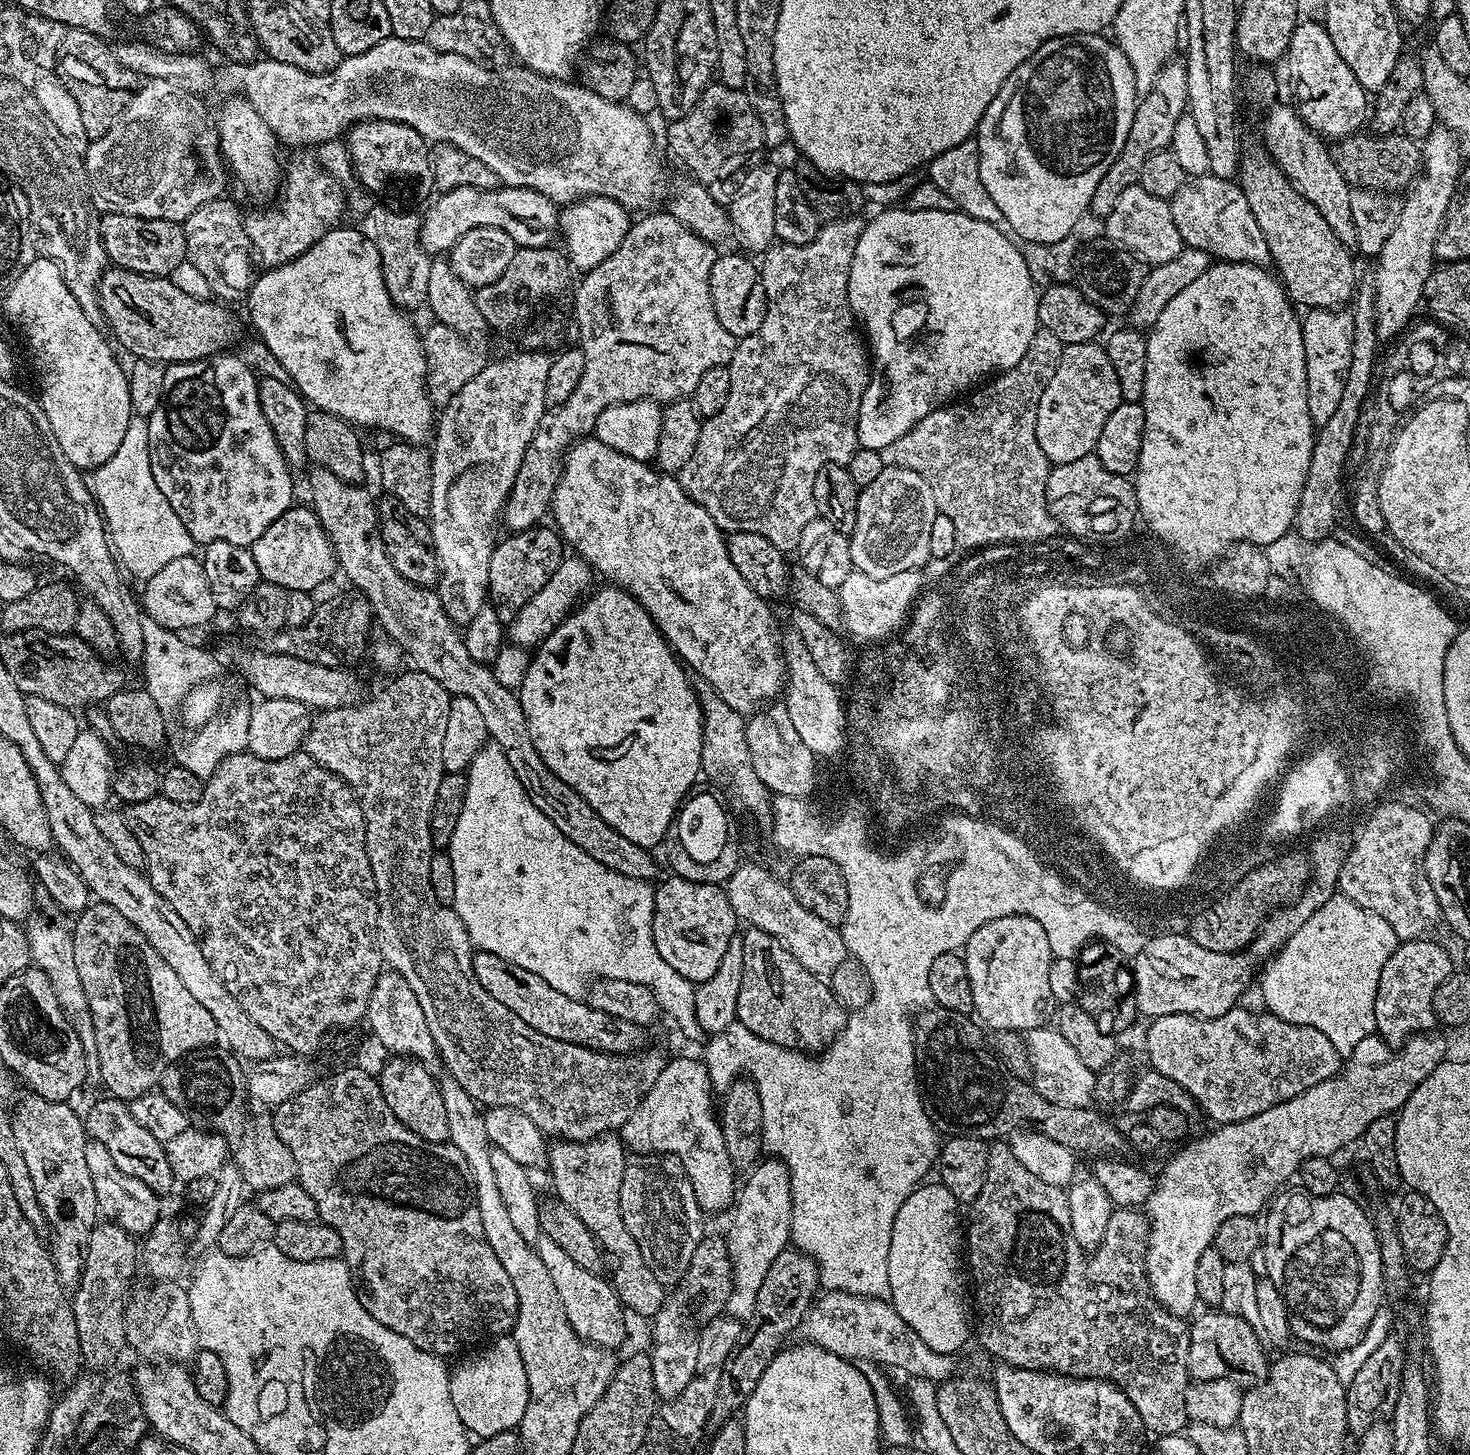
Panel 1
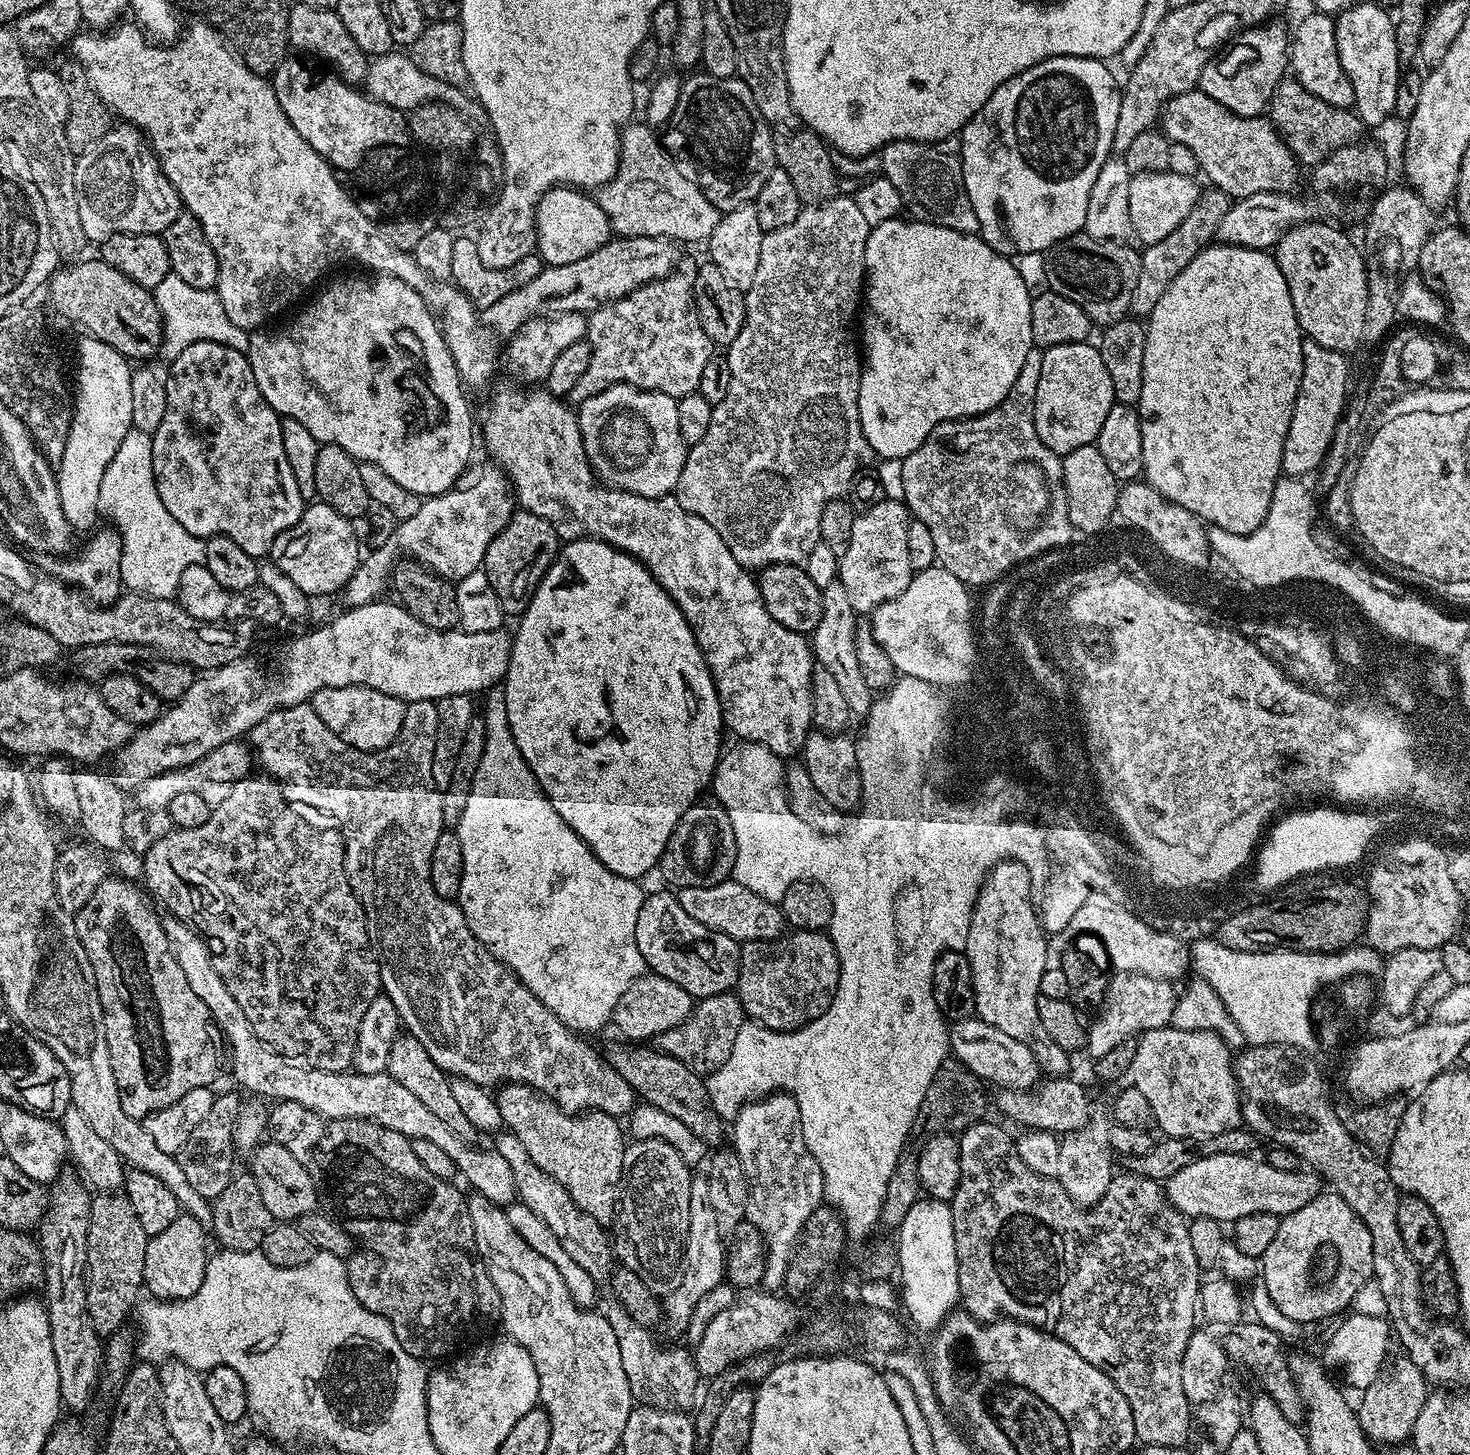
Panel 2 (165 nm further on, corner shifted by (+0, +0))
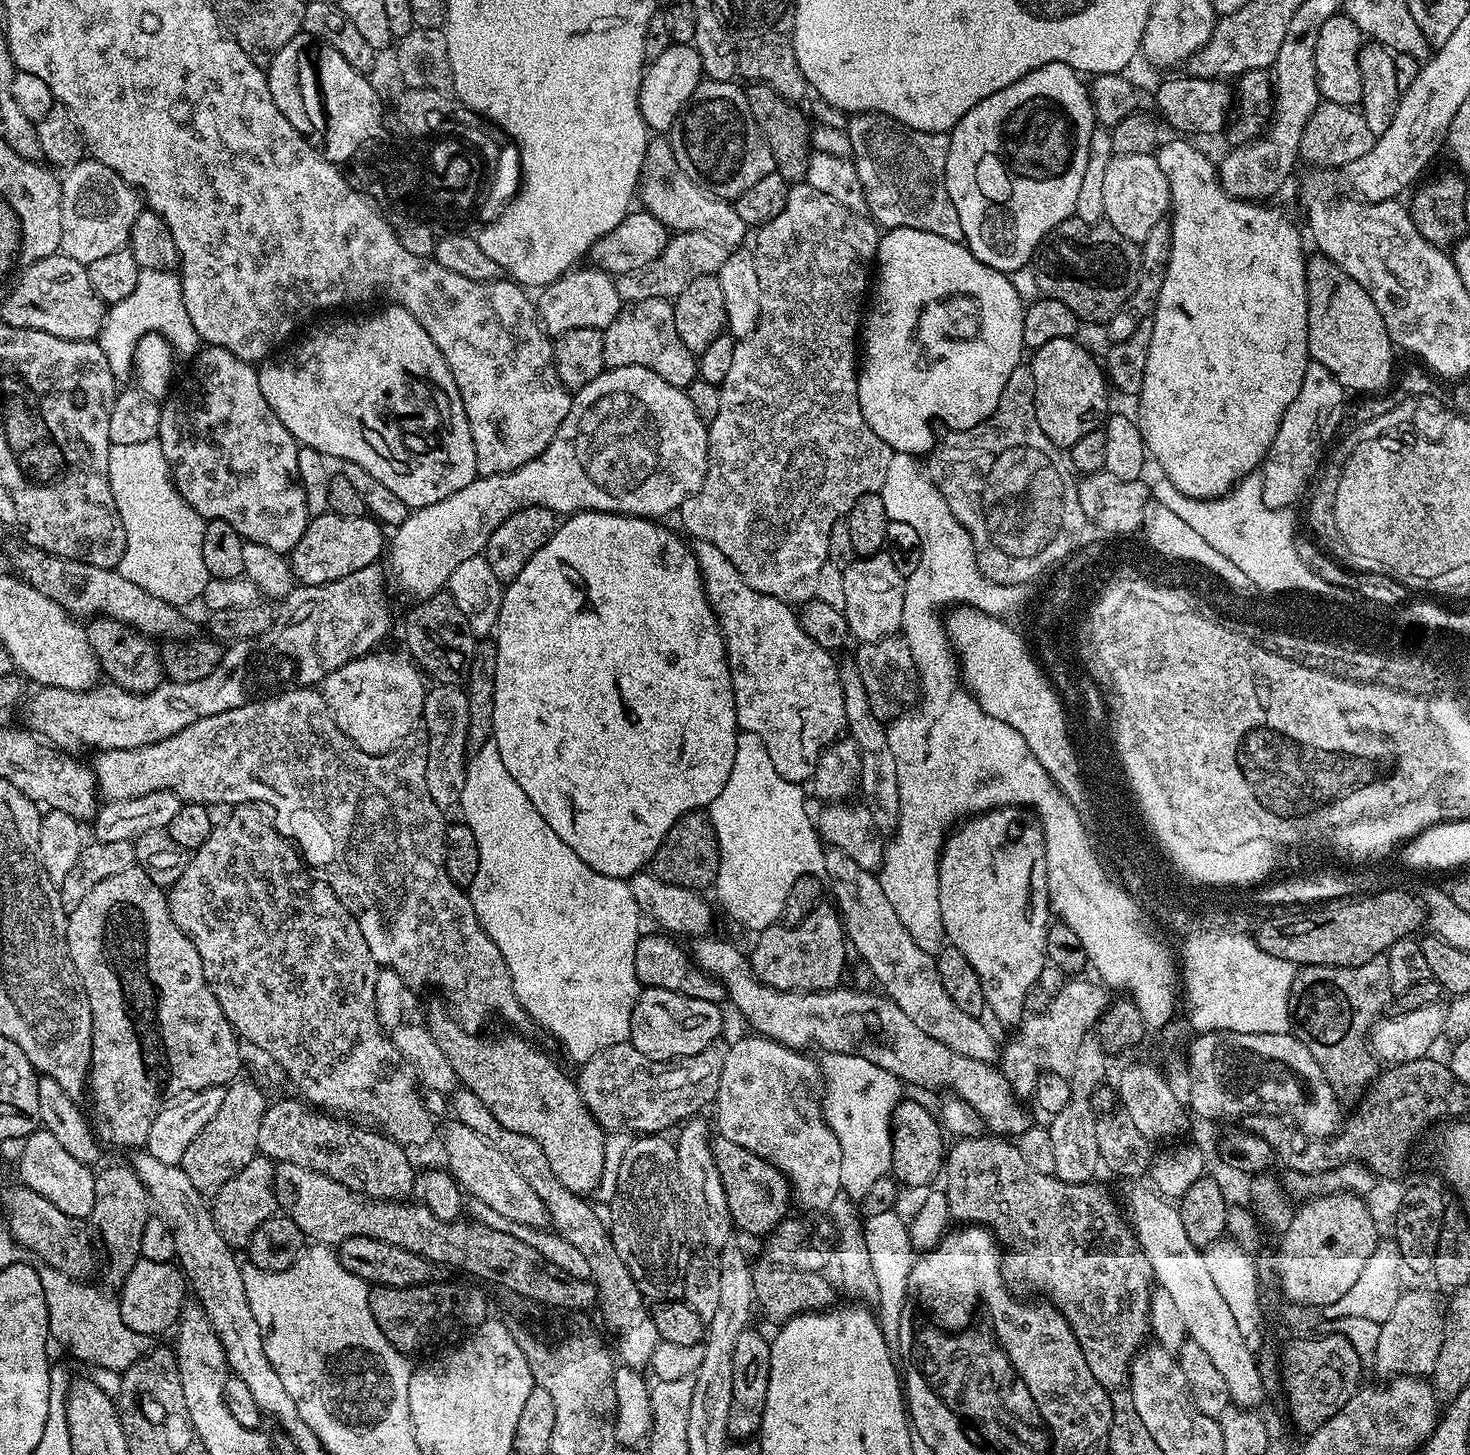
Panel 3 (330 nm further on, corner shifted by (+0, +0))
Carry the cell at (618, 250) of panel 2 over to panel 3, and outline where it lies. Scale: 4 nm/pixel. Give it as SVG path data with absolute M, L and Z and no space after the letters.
M678 232L669 239L667 246L654 258L654 262L646 262L642 270L637 272L627 272L615 277L616 289L621 301L629 305L637 304L650 298L662 298L672 300L694 278L699 276L716 276L719 268L729 256L730 250L718 238L710 238L710 234L705 232Z

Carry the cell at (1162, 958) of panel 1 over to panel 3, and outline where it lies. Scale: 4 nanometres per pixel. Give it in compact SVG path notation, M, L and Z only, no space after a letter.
M1072 978L1065 982L1049 999L1048 1009L1044 1012L1025 1015L1015 1029L1016 1037L1005 1048L1003 1045L998 1056L998 1068L1012 1084L1017 1097L1031 1097L1043 1073L1071 1077L1074 1058L1078 1058L1078 1046L1089 1039L1091 1032L1088 1031L1099 1025L1100 1015L1110 1003L1109 989L1103 983L1091 984L1080 979L1084 978Z

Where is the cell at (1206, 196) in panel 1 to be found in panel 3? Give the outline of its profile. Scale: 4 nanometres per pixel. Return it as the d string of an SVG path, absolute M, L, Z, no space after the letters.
M1113 155L1102 178L1102 206L1103 219L1111 228L1118 230L1118 234L1128 240L1143 242L1150 230L1154 230L1154 226L1169 215L1171 203L1166 174L1162 174L1162 166L1158 166L1155 155Z

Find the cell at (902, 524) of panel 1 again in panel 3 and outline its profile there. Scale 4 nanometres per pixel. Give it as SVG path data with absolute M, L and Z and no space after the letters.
M884 550L874 556L857 558L853 560L852 565L844 569L846 606L843 613L849 633L855 639L857 636L860 644L878 642L900 632L905 579L902 574L898 574L898 566L894 566L894 562Z

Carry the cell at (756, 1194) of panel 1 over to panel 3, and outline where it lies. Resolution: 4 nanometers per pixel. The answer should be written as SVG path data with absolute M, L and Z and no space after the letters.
M759 1034L747 1035L728 1048L726 1062L722 1062L722 1078L714 1101L715 1131L738 1146L746 1146L746 1150L775 1166L792 1186L795 1207L805 1208L808 1214L827 1213L834 1196L841 1189L842 1146L838 1146L834 1130L830 1130L824 1120L821 1101L812 1097L812 1088L819 1089L822 1084L820 1065L803 1051L787 1048L777 1040Z

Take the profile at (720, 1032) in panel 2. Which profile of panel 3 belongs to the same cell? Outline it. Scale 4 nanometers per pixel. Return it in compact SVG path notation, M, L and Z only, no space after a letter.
M631 1042L615 1044L592 1059L579 1065L580 1076L575 1077L586 1106L592 1111L592 1117L599 1122L605 1133L636 1132L632 1134L664 1134L695 1117L704 1107L711 1105L718 1094L718 1082L722 1078L722 1062L726 1062L728 1048L717 1042L706 1046L704 1050L693 1056L687 1056L679 1062L661 1062L646 1058Z

